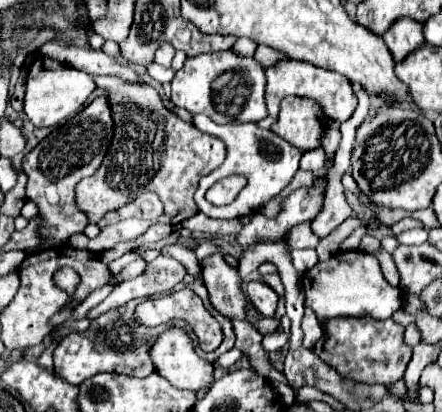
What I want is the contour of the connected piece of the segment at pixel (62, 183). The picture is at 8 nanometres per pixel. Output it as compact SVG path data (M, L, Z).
M98 95L88 107L84 107L78 115L68 119L58 129L54 129L24 157L22 169L28 175L26 195L38 205L38 215L42 219L38 227L38 237L42 241L40 249L60 247L68 241L70 235L82 233L88 225L88 217L76 205L74 187L100 167L110 147L112 135L114 121L110 113L110 101L106 95Z

